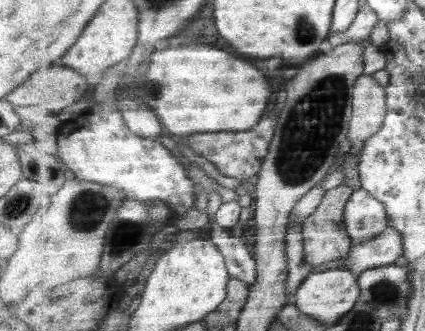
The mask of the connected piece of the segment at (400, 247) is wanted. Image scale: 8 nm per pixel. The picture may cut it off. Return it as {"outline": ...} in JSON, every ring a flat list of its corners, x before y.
{"outline":[[391,227,370,242,354,244,350,254,340,259,348,260,348,268,361,275,371,268,394,264,402,256,405,256,404,235]]}

